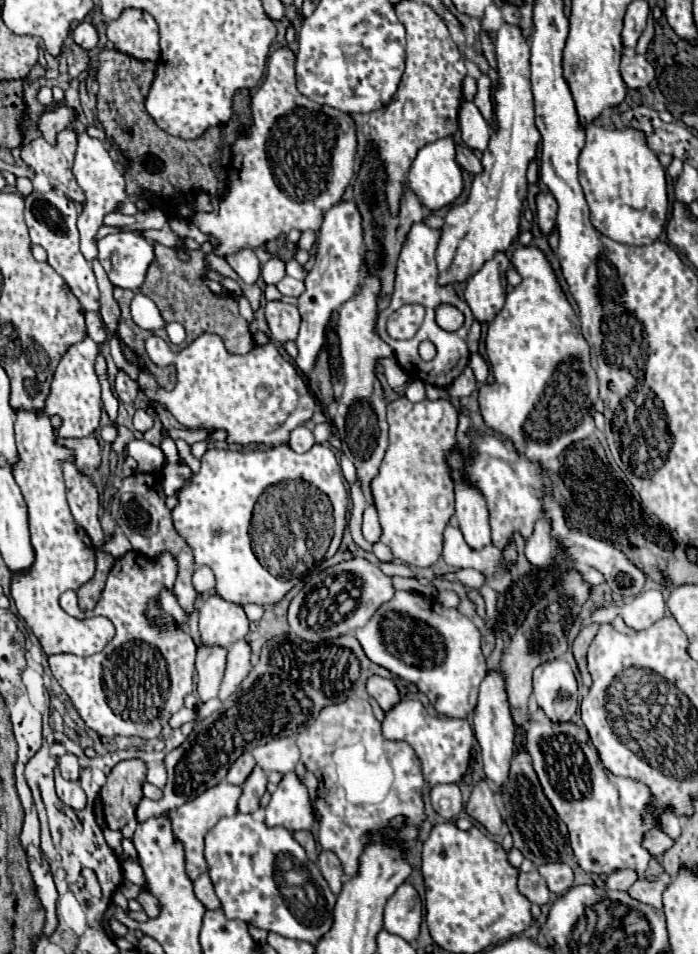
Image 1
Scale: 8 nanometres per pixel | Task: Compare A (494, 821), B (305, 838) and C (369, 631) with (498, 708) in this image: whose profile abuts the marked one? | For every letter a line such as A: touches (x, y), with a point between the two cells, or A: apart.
A: touches (492, 786)
B: apart
C: touches (478, 691)

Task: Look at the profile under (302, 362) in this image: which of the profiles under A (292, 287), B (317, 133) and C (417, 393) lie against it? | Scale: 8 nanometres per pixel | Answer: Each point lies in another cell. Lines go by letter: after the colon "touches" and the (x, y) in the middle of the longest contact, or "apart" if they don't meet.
A: touches (304, 287)
B: touches (326, 213)
C: apart

